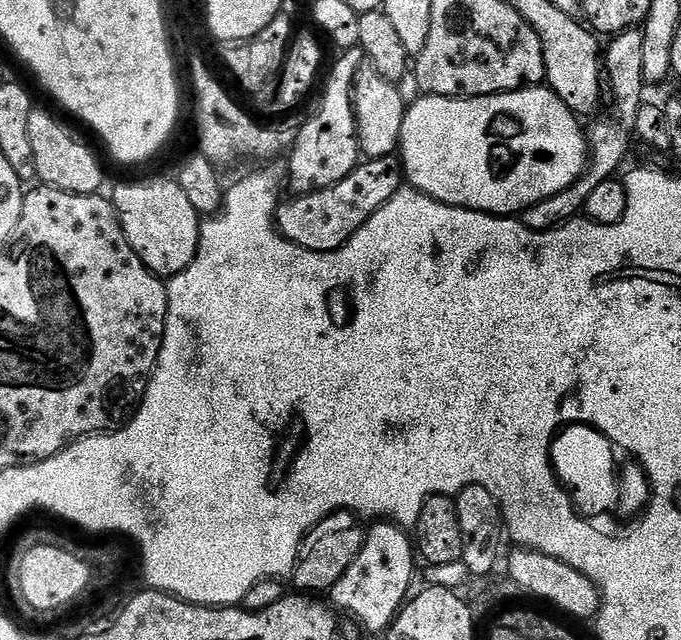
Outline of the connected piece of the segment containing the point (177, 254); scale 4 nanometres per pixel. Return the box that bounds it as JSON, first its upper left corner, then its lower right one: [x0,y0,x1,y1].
[110,180,201,278]

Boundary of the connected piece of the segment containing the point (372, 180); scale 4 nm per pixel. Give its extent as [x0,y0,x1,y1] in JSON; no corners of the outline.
[276,155,402,252]

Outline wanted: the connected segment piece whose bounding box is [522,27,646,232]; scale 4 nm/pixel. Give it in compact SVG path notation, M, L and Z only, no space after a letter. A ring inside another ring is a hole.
M639 27L627 28L625 32L618 32L607 41L602 52L602 72L606 77L607 91L608 88L612 91L612 100L616 103L616 116L610 117L609 120L593 119L591 121L593 124L587 125L590 159L584 175L579 176L570 186L566 186L566 190L530 206L522 213L522 222L531 232L548 232L560 224L577 219L583 213L586 198L590 198L594 186L598 186L598 182L613 179L625 167L623 164L628 156L628 136L630 140L630 133L636 126L636 115L646 100L644 96L646 81L642 62L643 41L644 34Z

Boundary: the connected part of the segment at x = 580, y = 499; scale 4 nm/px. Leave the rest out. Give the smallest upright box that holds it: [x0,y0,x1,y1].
[550,426,618,516]

